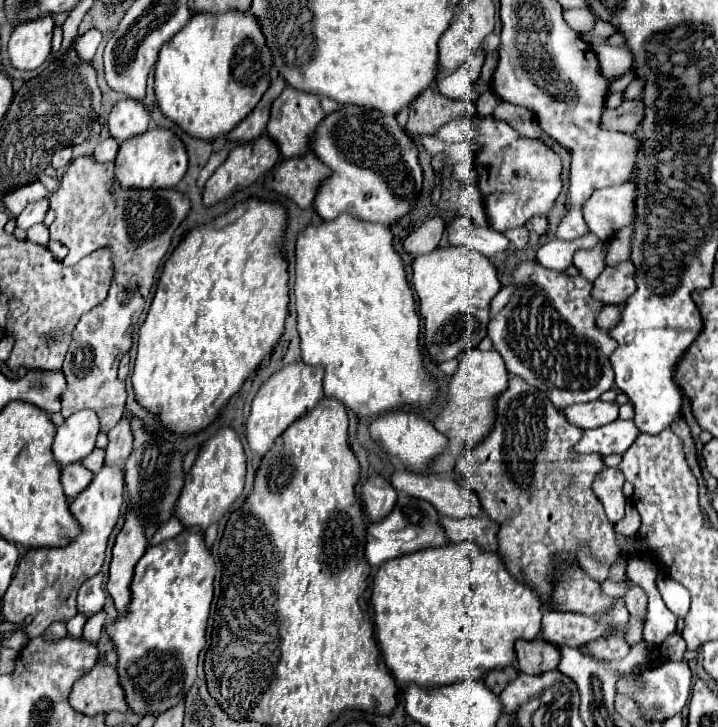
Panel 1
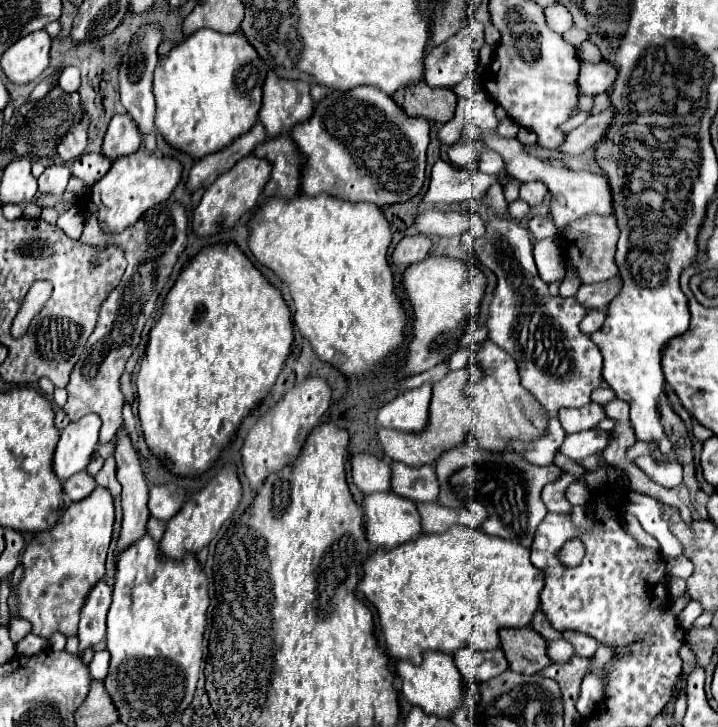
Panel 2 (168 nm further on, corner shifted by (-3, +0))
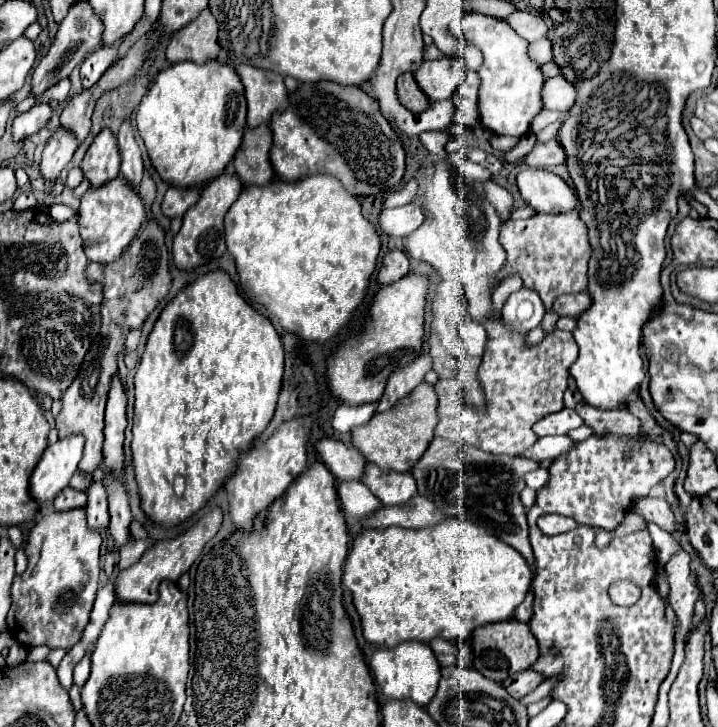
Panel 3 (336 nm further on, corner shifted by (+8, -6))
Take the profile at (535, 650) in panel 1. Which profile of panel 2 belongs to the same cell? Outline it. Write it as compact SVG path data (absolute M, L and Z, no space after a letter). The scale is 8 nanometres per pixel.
M532 626L528 628L502 628L500 648L508 660L508 668L518 674L538 674L546 668L550 658L546 656L546 640Z

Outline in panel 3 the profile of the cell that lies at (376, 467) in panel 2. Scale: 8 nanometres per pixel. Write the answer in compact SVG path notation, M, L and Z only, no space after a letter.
M325 438L317 442L317 452L321 462L331 470L331 474L341 482L361 480L367 460L361 452L357 452L353 446L345 446L343 442L337 442L333 438Z

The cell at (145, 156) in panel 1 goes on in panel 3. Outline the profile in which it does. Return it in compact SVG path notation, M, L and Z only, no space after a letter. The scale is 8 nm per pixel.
M117 176L101 188L91 188L81 196L79 206L79 232L83 238L83 248L89 260L107 264L121 254L121 250L135 238L137 230L145 220L145 204L141 194Z

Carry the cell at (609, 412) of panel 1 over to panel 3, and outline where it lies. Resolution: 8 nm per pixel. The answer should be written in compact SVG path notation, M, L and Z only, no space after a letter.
M563 408L557 414L549 414L547 418L541 418L541 422L537 422L533 426L533 432L543 438L543 436L555 436L555 434L569 434L569 430L579 428L583 424L583 420L579 418L579 414L571 408Z

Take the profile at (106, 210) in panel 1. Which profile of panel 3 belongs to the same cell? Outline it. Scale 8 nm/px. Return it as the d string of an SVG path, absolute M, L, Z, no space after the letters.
M147 218L141 232L131 240L131 244L123 250L123 254L117 260L109 264L87 262L85 278L89 282L103 284L101 328L85 354L79 374L61 396L63 408L55 418L55 422L57 422L59 438L65 438L69 434L85 436L85 452L79 462L79 470L93 472L101 464L105 404L107 404L107 394L111 390L111 380L117 374L117 358L123 350L125 338L131 330L143 326L145 318L155 310L155 306L165 298L165 294L171 288L169 252L165 246L165 232L161 224L155 218Z

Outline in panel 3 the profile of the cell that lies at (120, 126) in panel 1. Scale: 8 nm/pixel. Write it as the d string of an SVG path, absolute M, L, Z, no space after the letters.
M105 128L97 134L93 144L89 146L81 162L81 170L85 178L91 182L91 186L101 186L119 176L119 168L121 168L121 154L117 150L115 134L109 128Z

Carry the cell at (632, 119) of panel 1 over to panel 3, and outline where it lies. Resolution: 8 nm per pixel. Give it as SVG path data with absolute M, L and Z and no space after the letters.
M551 138L549 142L537 144L525 156L525 164L531 168L547 168L547 166L555 166L555 164L565 164L565 160L567 160L567 154L557 138Z

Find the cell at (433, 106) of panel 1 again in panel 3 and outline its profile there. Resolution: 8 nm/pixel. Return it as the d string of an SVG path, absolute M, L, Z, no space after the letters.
M411 72L399 76L399 80L397 80L397 98L411 112L425 112L431 106L429 98L421 92L421 88L415 82Z

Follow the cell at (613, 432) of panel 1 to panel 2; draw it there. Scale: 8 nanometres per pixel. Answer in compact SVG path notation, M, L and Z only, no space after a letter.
M588 430L588 432L574 432L572 436L566 436L564 442L560 444L558 452L562 452L564 456L578 460L578 458L586 458L590 454L602 454L604 446L608 444L608 432L602 430Z

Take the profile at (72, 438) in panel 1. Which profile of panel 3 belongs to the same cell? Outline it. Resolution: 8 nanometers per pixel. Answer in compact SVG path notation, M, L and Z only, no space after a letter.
M73 434L57 440L45 450L31 476L31 494L39 504L53 500L65 486L69 486L83 454L83 442L85 438L81 434Z

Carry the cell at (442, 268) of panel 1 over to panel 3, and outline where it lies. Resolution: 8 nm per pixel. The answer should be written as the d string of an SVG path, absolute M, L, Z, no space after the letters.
M407 274L377 292L363 332L357 338L347 340L327 362L329 386L335 396L345 404L377 402L385 392L389 376L397 368L409 366L417 356L421 356L427 292L429 278L423 274Z

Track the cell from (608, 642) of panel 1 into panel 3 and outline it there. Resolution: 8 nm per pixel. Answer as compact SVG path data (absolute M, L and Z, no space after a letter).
M525 670L521 674L513 674L513 678L507 678L507 682L501 682L501 684L509 690L509 694L513 694L513 698L523 698L531 694L543 680L545 680L543 674Z

